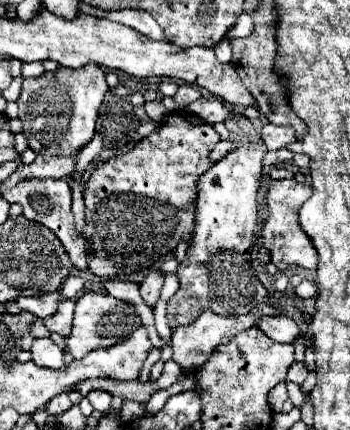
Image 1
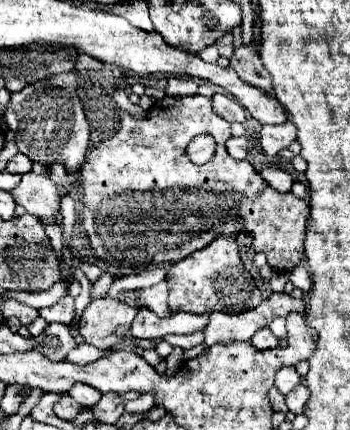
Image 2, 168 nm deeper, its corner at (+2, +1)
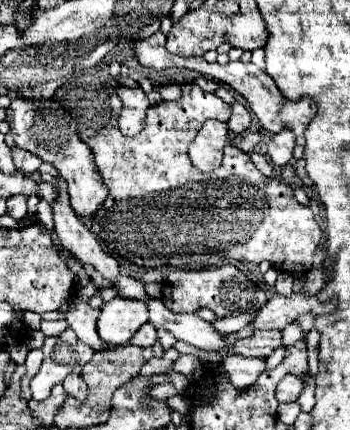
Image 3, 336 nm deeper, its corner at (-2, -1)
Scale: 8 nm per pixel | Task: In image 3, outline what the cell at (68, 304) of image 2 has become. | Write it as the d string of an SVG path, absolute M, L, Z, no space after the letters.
M74 297L70 301L68 311L66 311L66 321L70 323L70 327L74 329L78 339L88 343L94 351L106 349L106 343L100 339L100 335L96 331L98 315L100 315L100 309L92 309L88 303L84 303L78 297Z

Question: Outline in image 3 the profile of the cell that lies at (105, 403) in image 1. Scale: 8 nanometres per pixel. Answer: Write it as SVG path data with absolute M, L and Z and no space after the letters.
M68 375L64 379L64 389L66 389L68 395L76 397L78 401L86 399L86 395L88 395L88 387L86 387L86 383L84 383L84 379L80 375Z

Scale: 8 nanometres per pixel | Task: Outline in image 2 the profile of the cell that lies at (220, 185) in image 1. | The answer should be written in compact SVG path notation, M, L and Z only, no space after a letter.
M218 235L210 245L194 251L186 259L178 261L166 277L168 283L168 305L172 313L186 311L204 315L210 311L238 313L256 307L262 301L262 291L254 285L254 279L244 269L238 253L236 235Z

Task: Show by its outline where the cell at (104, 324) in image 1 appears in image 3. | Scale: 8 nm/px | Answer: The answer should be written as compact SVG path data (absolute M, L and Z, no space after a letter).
M114 297L100 311L98 333L108 345L122 345L128 343L144 323L148 323L146 301Z

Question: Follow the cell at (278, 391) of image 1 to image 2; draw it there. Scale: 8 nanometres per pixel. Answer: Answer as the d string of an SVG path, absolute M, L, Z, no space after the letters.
M272 387L270 389L270 405L272 405L272 409L274 411L288 411L288 407L286 407L286 403L284 403L284 395L276 389L276 387Z

